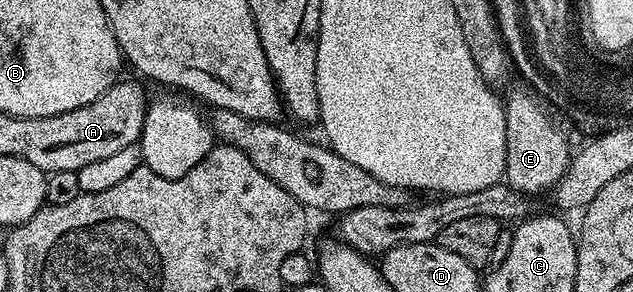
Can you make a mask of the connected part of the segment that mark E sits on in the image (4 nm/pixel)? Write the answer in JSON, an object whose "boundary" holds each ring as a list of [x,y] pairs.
{"boundary":[[[513,90],[504,95],[505,127],[507,128],[507,156],[504,181],[522,196],[552,191],[567,172],[571,149],[562,142],[557,130],[549,126],[549,117],[532,93]]]}

